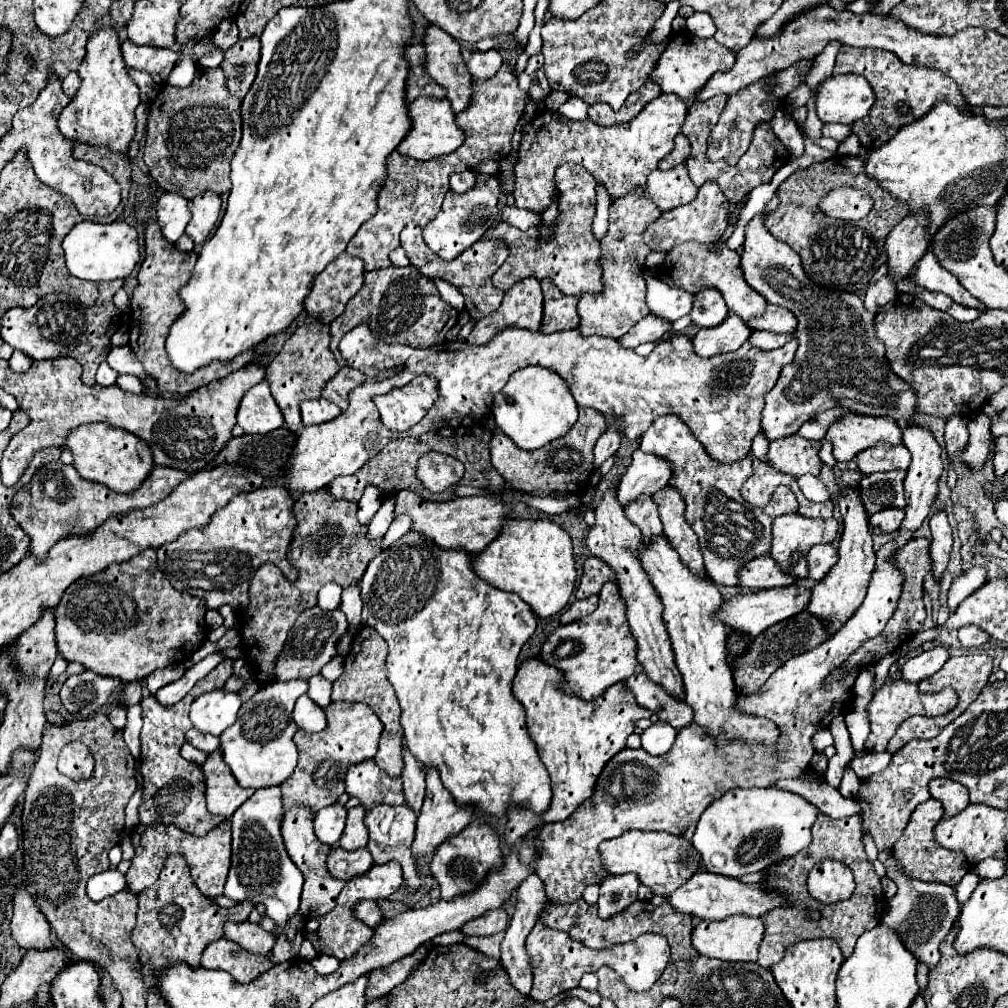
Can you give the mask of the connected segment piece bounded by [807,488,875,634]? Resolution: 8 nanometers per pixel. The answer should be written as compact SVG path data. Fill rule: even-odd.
M839 490L833 494L837 500L837 506L841 510L843 518L843 534L839 540L839 560L837 564L825 574L825 578L813 586L811 590L811 602L809 602L809 612L827 620L829 622L829 632L835 634L861 606L865 594L867 594L867 584L869 576L875 568L875 550L869 534L869 514L865 512L865 506L861 504L861 494L859 490Z

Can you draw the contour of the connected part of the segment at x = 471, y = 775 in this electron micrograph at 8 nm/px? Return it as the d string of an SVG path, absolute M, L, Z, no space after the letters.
M407 532L375 556L361 584L365 592L365 620L361 622L377 630L389 644L387 678L403 710L403 740L413 756L421 760L423 770L435 768L459 806L481 808L493 818L507 816L511 808L527 808L535 814L547 812L551 804L549 774L527 732L525 710L511 690L521 646L537 626L531 606L517 594L497 590L477 578L465 550L441 550L417 532Z

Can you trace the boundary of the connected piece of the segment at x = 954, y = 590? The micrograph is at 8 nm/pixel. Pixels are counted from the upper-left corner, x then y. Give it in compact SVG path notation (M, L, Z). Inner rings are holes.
M975 566L967 572L963 572L961 576L957 576L951 584L951 590L948 591L947 605L950 614L953 614L961 604L961 598L967 598L969 594L973 594L975 590L979 590L985 584L985 568Z

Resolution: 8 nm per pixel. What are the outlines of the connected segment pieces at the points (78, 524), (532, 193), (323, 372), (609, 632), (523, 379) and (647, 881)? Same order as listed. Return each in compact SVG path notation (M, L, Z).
M57 460L53 464L45 464L43 468L39 468L39 472L31 478L31 482L13 496L9 512L17 520L17 524L25 530L25 534L31 538L29 554L33 554L37 562L41 562L45 560L49 548L53 548L57 540L63 540L65 536L73 534L87 536L93 528L101 526L113 514L125 514L129 510L149 508L165 500L167 494L173 492L177 484L189 480L193 474L195 472L181 472L175 468L153 466L151 476L137 490L127 494L117 494L103 484L83 480L73 466L65 466L61 460Z
M661 94L651 100L631 122L615 126L599 126L591 120L569 120L555 110L541 110L527 126L527 134L521 140L519 162L515 166L515 206L533 212L543 212L551 198L557 194L553 174L559 164L575 162L603 182L617 198L631 192L637 186L645 186L645 178L653 172L663 156L673 150L673 140L681 132L687 104L677 94Z
M319 320L299 326L283 344L275 360L267 366L267 380L271 386L271 394L283 412L285 426L293 432L297 432L301 426L299 404L309 398L319 398L319 392L325 386L325 382L341 368L333 352L329 350L329 340L331 340L329 328L331 328L329 324L323 324Z
M605 582L598 597L599 606L593 614L559 626L541 648L541 658L547 664L563 670L565 680L569 682L565 684L565 690L583 700L593 700L601 696L601 692L605 692L611 684L623 682L625 678L643 670L637 660L637 642L627 624L619 586L615 582Z
M527 366L513 372L505 388L495 396L493 416L497 428L501 428L519 448L537 450L571 430L577 422L577 404L559 374L541 366Z
M629 830L619 838L603 840L599 844L599 852L603 858L605 868L609 874L637 874L641 884L649 886L653 894L669 896L675 892L681 884L685 884L695 872L703 870L701 856L695 852L689 840L683 836L673 836L669 832L641 832L641 830Z

